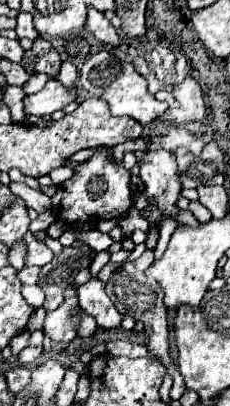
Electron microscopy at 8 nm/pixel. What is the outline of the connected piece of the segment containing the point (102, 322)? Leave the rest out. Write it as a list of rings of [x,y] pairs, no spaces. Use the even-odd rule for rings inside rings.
[[[89,279],[87,283],[77,287],[77,297],[79,297],[79,305],[95,317],[97,325],[101,329],[121,329],[121,321],[123,315],[115,309],[115,305],[111,303],[111,299],[105,293],[105,283],[101,283],[99,279]]]

